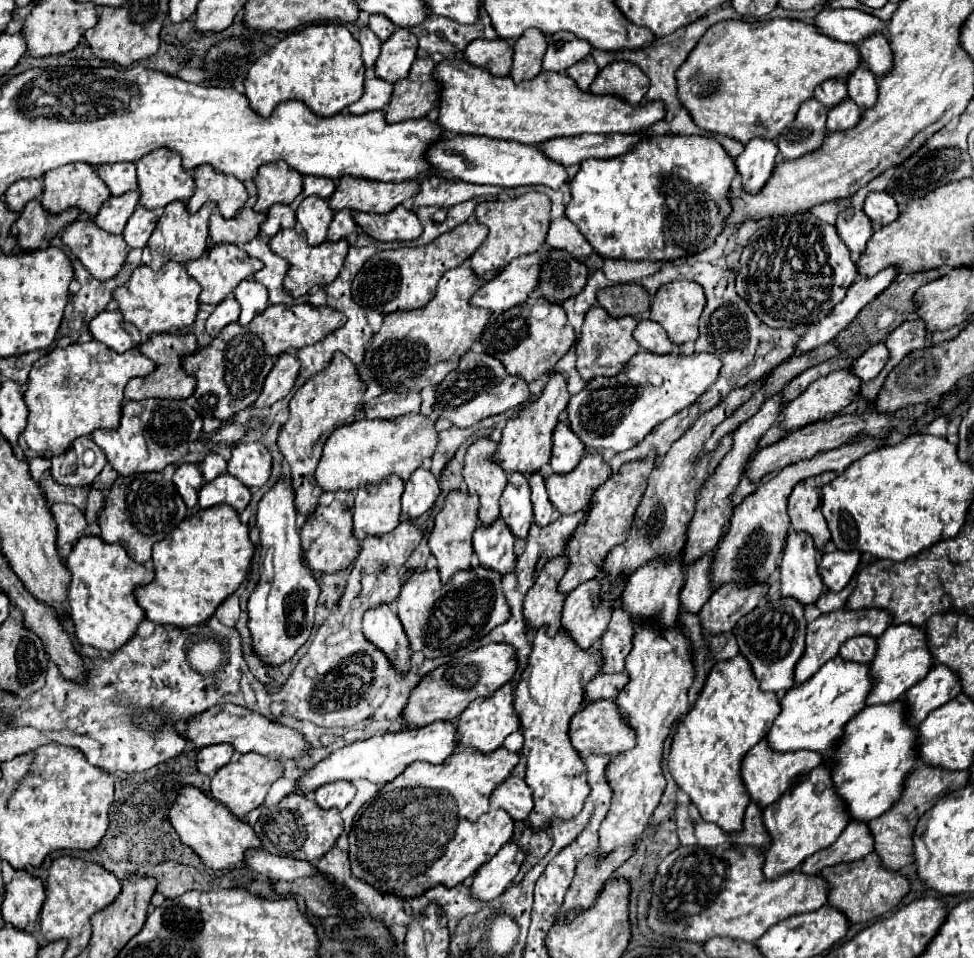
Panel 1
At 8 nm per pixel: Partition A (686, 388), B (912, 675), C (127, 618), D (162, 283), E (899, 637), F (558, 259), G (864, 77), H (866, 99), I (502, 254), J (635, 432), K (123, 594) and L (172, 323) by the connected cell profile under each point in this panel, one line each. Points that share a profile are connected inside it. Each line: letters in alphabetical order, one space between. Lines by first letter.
A J
B E
C K
D L
F
G H
I

